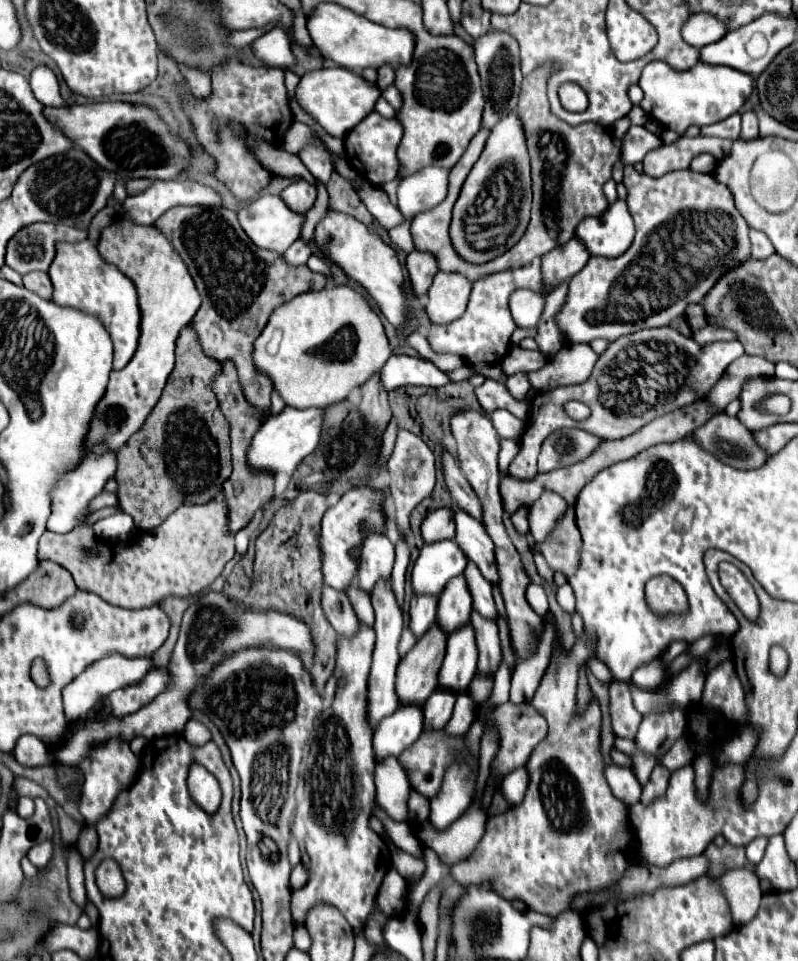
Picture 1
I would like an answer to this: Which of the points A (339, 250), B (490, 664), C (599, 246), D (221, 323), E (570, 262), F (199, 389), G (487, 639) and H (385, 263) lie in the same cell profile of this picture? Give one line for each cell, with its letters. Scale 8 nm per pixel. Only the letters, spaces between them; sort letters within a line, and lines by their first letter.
A H
B G
C
D
E
F

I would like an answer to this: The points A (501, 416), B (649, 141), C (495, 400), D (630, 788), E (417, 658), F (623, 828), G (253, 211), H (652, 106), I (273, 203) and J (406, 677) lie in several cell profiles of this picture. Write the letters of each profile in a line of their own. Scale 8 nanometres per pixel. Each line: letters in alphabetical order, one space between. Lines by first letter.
A
B
C
D
E J
F
G I
H

